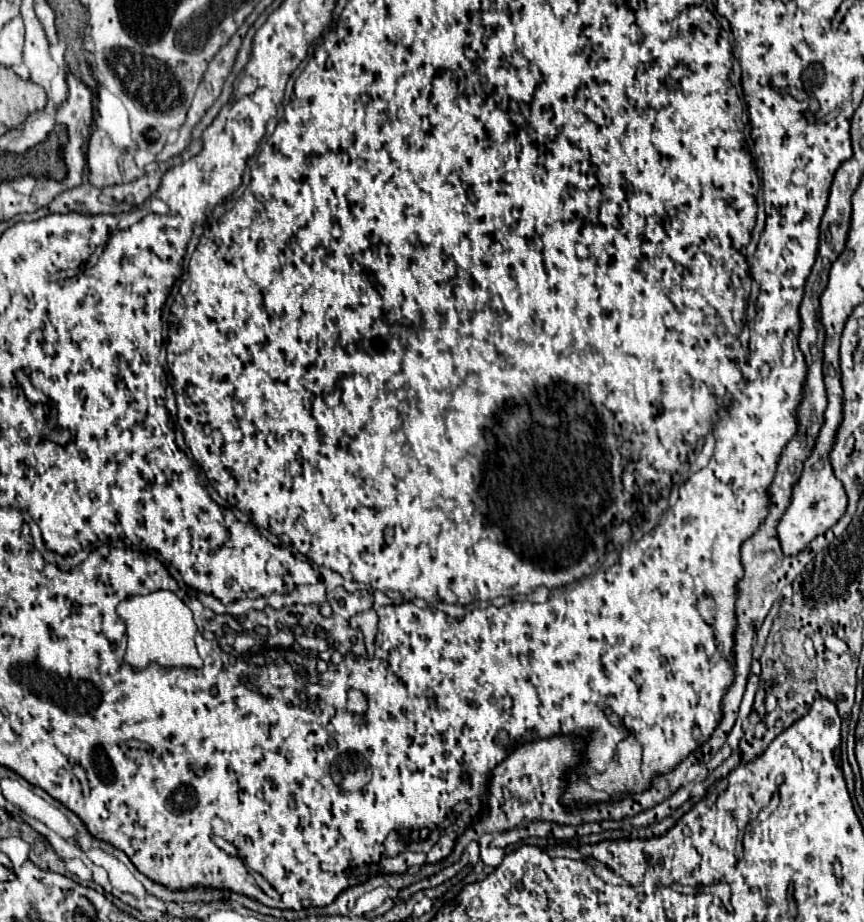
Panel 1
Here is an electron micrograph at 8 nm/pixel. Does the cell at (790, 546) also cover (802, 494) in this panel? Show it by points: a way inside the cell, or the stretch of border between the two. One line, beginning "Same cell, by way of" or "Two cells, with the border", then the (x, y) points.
Same cell, by way of (787, 530)

